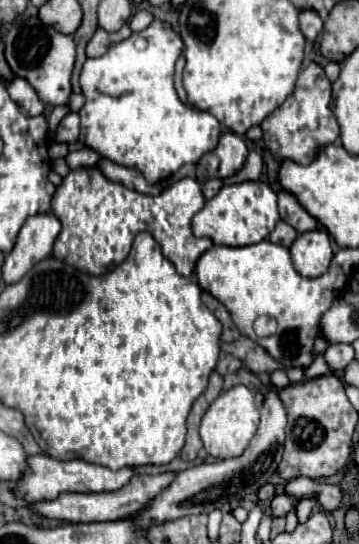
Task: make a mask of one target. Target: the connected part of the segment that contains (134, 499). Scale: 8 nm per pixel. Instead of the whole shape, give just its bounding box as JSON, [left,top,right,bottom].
[29,473,175,523]

